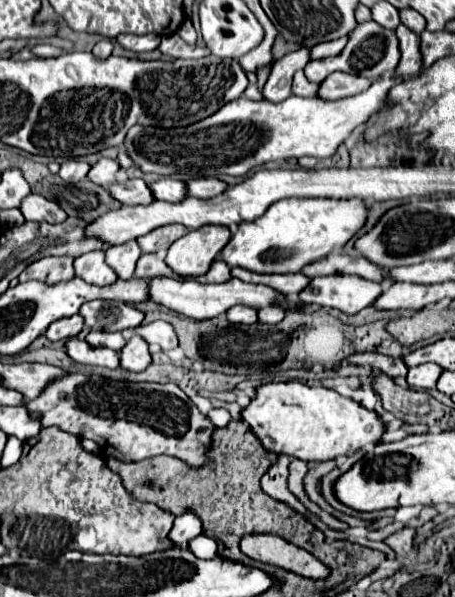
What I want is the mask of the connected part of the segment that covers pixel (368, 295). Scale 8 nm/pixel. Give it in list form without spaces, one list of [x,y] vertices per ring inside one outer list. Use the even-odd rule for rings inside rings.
[[[329,275],[311,279],[309,287],[299,293],[299,299],[303,303],[333,307],[347,315],[355,315],[361,309],[373,305],[381,291],[383,285],[357,275]]]

